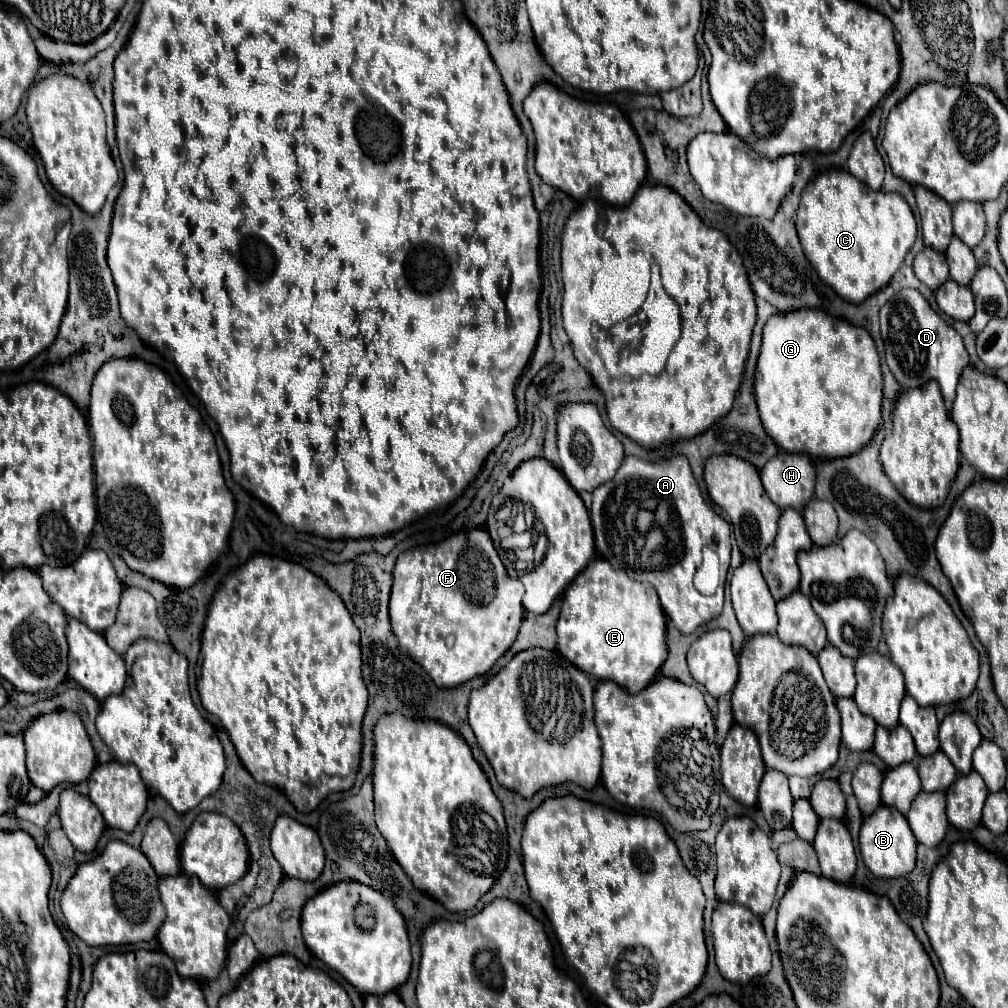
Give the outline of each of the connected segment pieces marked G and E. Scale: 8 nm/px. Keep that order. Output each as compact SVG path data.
M794 310L766 322L754 392L766 432L786 452L810 452L810 458L844 458L860 452L882 426L882 370L872 336L864 326L832 318L822 310Z
M602 558L593 559L582 576L586 576L588 584L584 582L578 590L568 590L562 602L560 618L556 624L560 654L594 680L612 680L632 694L644 690L656 678L660 666L668 658L666 616L662 612L656 590L650 584L628 578L626 572L616 570Z

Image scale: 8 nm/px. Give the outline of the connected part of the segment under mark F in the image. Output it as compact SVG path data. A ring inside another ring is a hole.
M476 528L458 532L440 544L412 548L398 556L390 598L390 622L402 650L406 650L438 688L456 688L474 676L486 674L516 640L524 616L522 584L508 576L492 538Z

